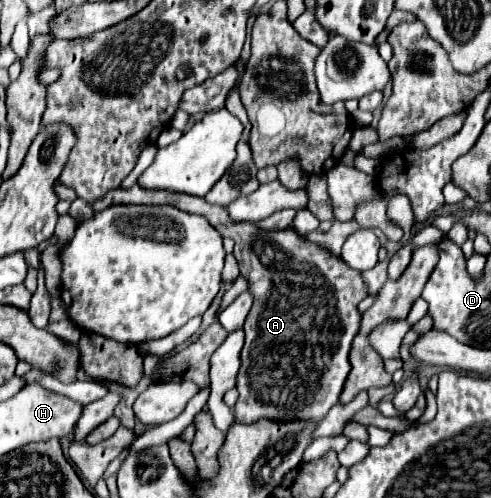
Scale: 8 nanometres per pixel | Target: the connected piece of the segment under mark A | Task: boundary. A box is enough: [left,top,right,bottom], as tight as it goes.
[95,184,367,424]

